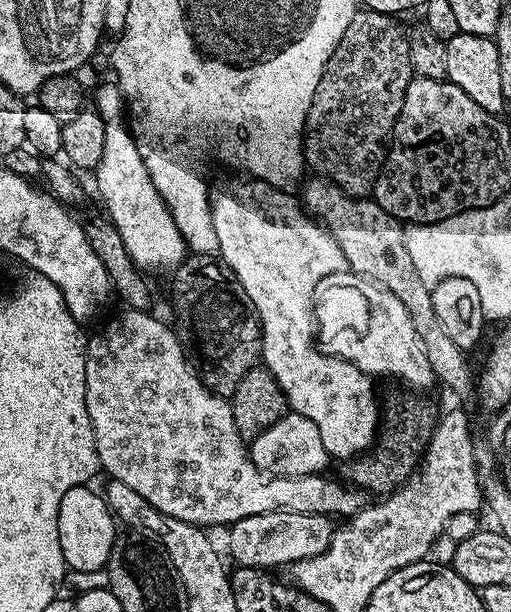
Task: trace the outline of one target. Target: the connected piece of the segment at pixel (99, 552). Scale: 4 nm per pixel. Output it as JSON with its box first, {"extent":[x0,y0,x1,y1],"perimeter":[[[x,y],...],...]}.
{"extent":[58,484,117,572],"perimeter":[[[85,484],[71,488],[61,498],[61,504],[58,508],[58,539],[61,540],[62,555],[65,556],[68,569],[79,572],[93,572],[104,569],[117,537],[117,531],[115,531],[117,522],[107,506],[106,499],[100,493],[98,495],[93,492],[91,488]]]}

